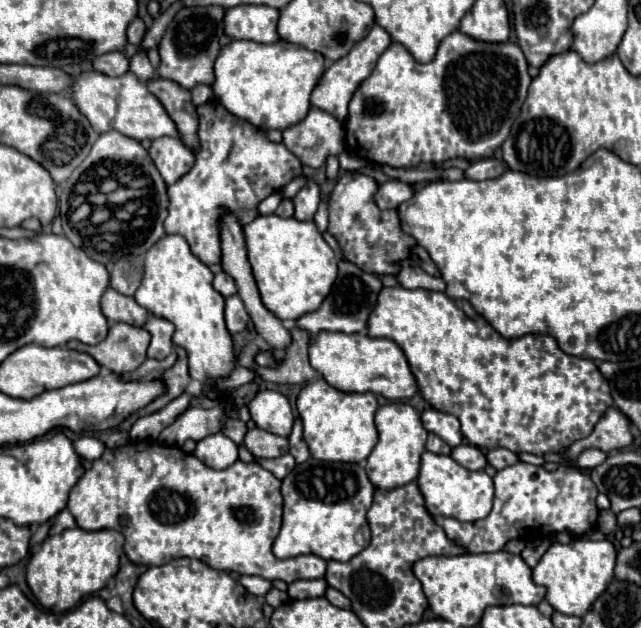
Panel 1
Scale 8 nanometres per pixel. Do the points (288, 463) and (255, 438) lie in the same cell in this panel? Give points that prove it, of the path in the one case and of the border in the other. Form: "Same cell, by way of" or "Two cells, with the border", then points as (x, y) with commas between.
Two cells, with the border (256, 460), (278, 458), (278, 456), (283, 456), (284, 454), (289, 453)

